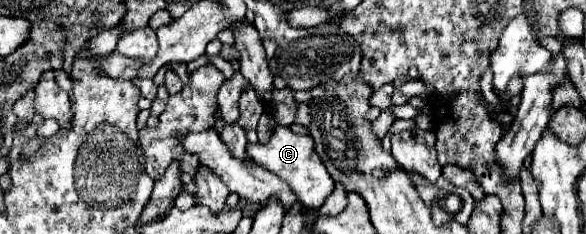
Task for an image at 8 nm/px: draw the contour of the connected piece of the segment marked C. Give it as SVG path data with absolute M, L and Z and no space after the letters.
M275 126L273 136L267 144L249 144L249 156L255 164L267 168L269 172L277 174L281 180L285 180L297 198L303 202L305 208L317 210L323 206L325 198L333 192L335 182L329 176L325 164L319 160L319 154L315 152L315 144L311 136L295 134L287 126Z

